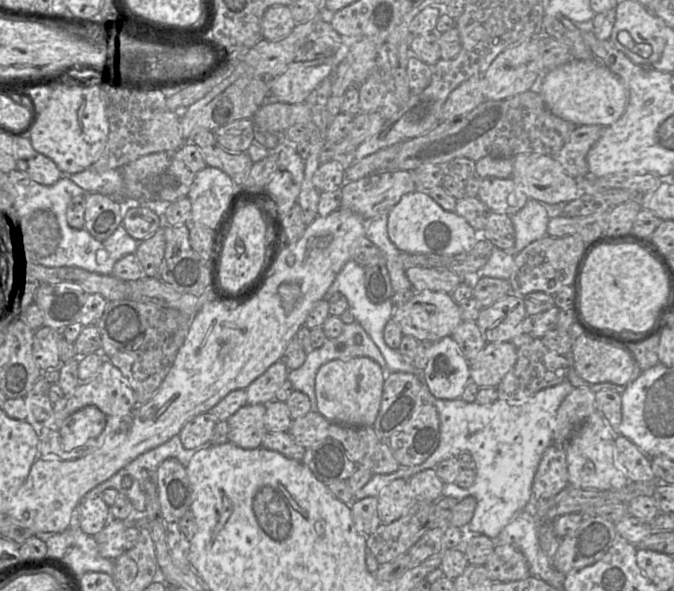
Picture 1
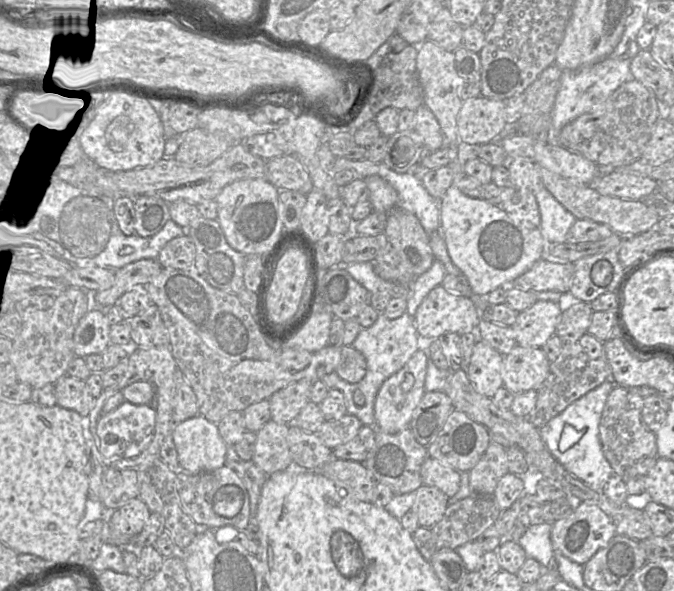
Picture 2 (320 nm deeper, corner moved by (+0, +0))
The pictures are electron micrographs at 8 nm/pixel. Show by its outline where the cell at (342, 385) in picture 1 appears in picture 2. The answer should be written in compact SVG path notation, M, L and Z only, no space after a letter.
M418 350L399 371L382 383L373 405L377 430L394 434L408 427L412 414L425 393L427 364L427 354L423 350Z

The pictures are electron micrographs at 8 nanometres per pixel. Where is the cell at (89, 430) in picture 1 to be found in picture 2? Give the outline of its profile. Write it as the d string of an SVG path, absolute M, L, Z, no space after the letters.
M124 402L116 409L100 417L96 424L95 442L104 458L135 457L151 443L156 424L156 410L151 405L135 405Z

